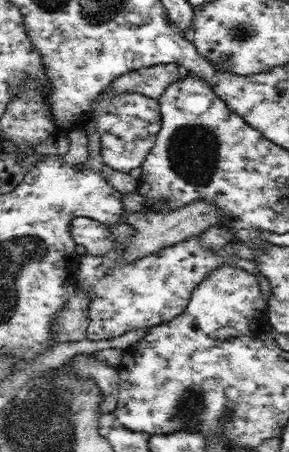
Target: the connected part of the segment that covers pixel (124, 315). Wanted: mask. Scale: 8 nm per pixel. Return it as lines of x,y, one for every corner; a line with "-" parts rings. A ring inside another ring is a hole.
139,190
122,193
122,201
123,214
120,221
117,224
108,226
112,238
116,240
116,247
110,254
91,255
85,253
80,257
78,262
76,276
78,277
80,288
82,288
84,292
88,292
88,297
90,298
89,324
86,332
86,338
89,340
117,338
117,336
121,336
125,334
125,332
129,332
129,330
151,328
163,322
169,322
169,320
173,320
173,318
179,316
179,314
185,310
185,306
187,306
187,302
189,302
189,296
191,296
197,284
201,284
201,282
211,274
211,270
225,265
227,258
237,256
237,258
255,261
257,251
255,251
251,245
243,243
243,241
229,243
228,240
226,245
222,248
222,251
217,255
217,251
203,247
203,245
201,245
201,235
197,235
183,242
177,242
177,244
172,244
171,246
158,250
156,253
125,263
125,261
123,261
123,250
125,250
129,238
135,234
135,229
127,224
127,216
129,216
131,212
159,212
159,210
165,206
165,203
153,203
149,197
141,195
141,191

